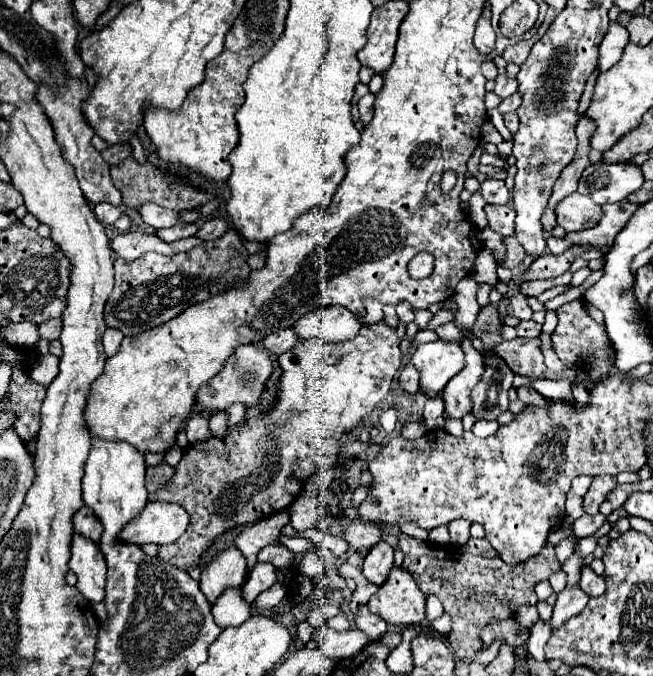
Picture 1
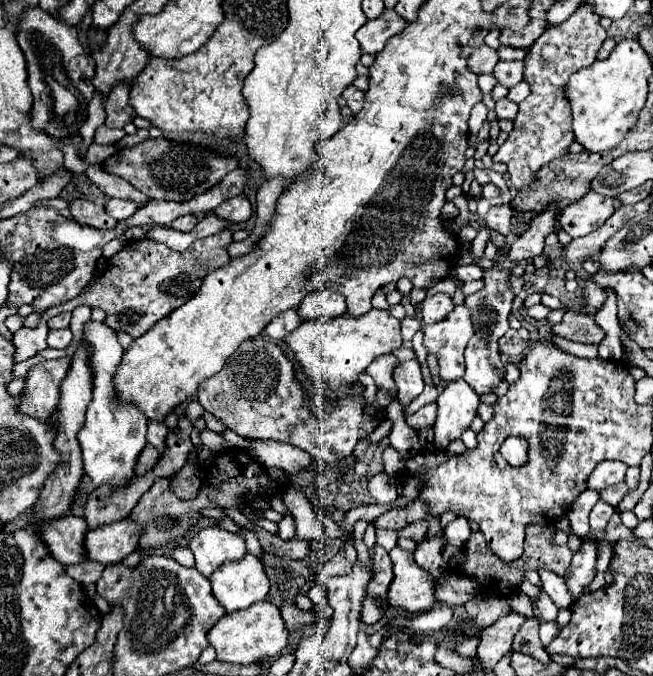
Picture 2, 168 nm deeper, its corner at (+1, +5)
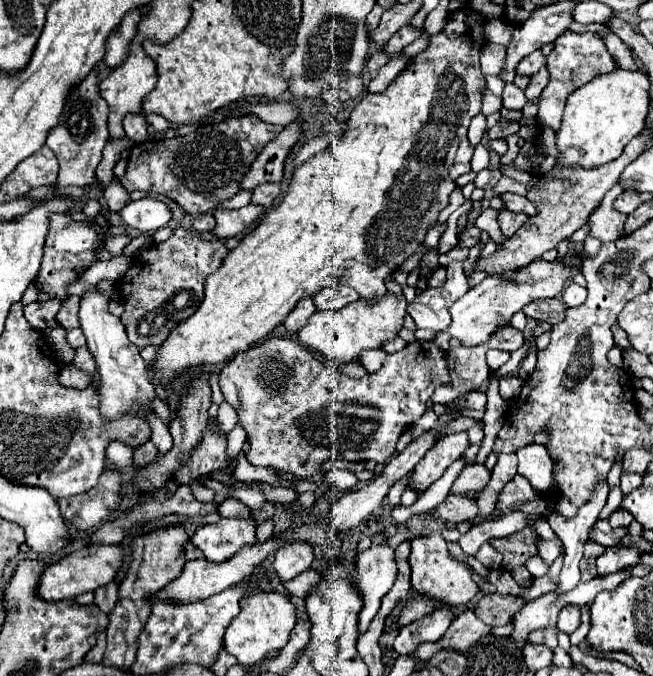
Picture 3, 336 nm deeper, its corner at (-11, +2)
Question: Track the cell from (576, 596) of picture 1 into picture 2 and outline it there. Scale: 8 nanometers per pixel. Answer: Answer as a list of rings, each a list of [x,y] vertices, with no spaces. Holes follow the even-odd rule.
[[[586,535],[582,537],[580,551],[574,555],[564,579],[568,585],[568,591],[572,593],[574,599],[584,595],[584,589],[592,583],[596,575],[596,557],[598,557],[598,543]]]

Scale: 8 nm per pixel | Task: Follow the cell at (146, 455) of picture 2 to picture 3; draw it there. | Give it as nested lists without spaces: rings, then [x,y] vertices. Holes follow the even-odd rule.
[[[146,442],[136,448],[134,452],[134,464],[136,466],[148,466],[158,458],[158,448],[152,442]]]

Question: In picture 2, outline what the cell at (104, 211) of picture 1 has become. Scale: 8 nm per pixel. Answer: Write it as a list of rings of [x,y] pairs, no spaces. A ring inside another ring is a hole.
[[[110,199],[106,205],[108,215],[118,219],[118,221],[132,217],[136,213],[136,209],[138,209],[138,203],[130,201],[130,199]]]

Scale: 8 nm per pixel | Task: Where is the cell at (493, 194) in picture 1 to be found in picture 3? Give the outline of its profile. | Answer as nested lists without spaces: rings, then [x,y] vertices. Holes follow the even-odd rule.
[[[506,192],[506,194],[502,194],[502,200],[504,200],[506,208],[512,210],[512,212],[526,212],[526,214],[530,214],[530,216],[536,214],[532,202],[530,202],[526,196],[518,196],[518,194]]]

